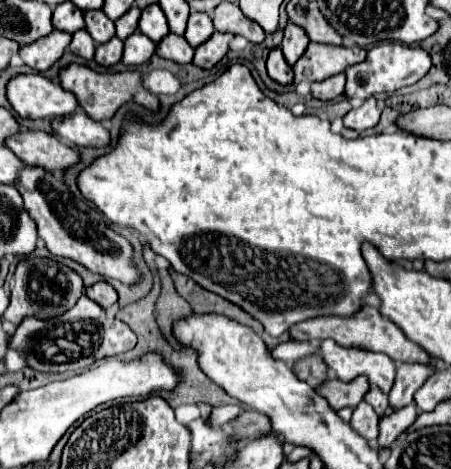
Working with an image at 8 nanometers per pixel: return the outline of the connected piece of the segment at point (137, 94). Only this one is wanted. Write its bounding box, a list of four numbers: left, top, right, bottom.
[60,63,160,121]

